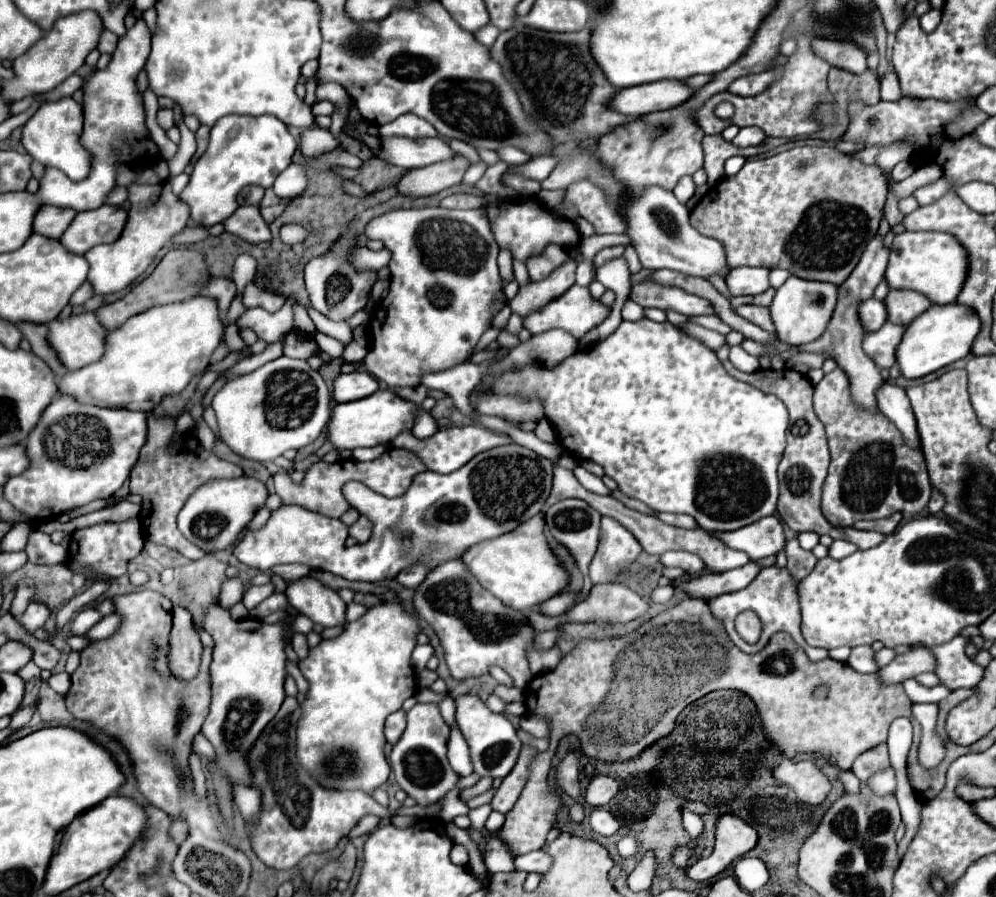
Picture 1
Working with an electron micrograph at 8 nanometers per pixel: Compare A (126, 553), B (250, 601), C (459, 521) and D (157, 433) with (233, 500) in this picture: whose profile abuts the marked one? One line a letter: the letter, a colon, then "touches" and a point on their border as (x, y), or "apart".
A: apart
B: apart
C: touches (239, 538)
D: touches (186, 501)

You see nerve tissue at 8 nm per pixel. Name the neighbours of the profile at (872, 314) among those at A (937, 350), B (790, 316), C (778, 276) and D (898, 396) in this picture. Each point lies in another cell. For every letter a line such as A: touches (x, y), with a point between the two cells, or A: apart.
A: apart
B: apart
C: apart
D: apart

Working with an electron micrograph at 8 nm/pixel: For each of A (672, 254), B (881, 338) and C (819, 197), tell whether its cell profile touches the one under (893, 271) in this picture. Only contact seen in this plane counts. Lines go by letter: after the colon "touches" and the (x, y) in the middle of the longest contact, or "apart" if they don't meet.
A: apart
B: apart
C: apart

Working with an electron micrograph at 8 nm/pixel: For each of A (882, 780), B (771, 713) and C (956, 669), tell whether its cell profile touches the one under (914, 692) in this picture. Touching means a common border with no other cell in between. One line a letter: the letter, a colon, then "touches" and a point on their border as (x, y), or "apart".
A: apart
B: touches (906, 693)
C: touches (946, 686)

